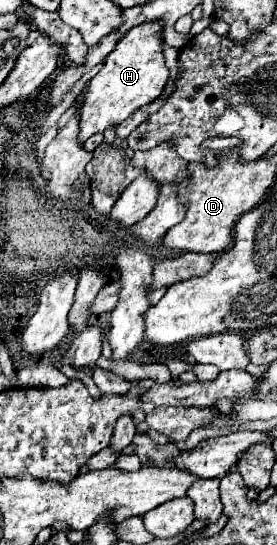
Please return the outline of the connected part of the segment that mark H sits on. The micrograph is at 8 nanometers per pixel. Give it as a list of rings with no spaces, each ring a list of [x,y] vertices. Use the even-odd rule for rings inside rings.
[[[146,22],[142,26],[134,26],[114,48],[114,52],[106,58],[104,68],[86,84],[86,92],[82,94],[80,104],[80,142],[86,142],[92,134],[104,132],[108,126],[120,124],[130,118],[138,108],[154,102],[162,92],[170,78],[170,70],[164,60],[164,22]]]

